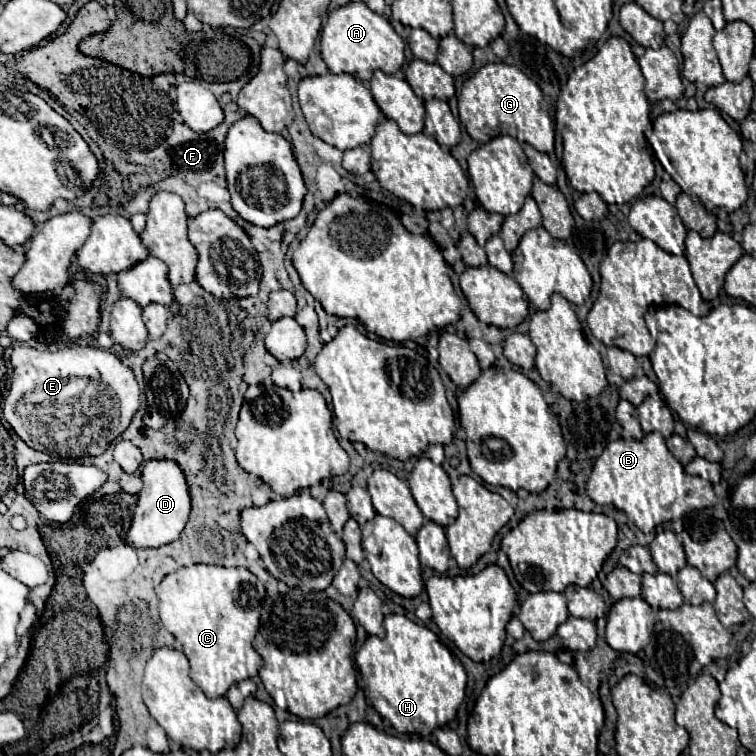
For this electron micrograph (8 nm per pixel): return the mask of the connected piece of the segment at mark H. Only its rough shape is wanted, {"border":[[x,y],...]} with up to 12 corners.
{"border":[[386,616],[356,654],[400,734],[456,718],[467,674],[428,628]]}

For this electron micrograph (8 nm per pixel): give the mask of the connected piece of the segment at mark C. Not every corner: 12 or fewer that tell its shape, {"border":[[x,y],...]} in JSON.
{"border":[[192,564],[156,588],[208,698],[254,678],[262,610],[246,568]]}

